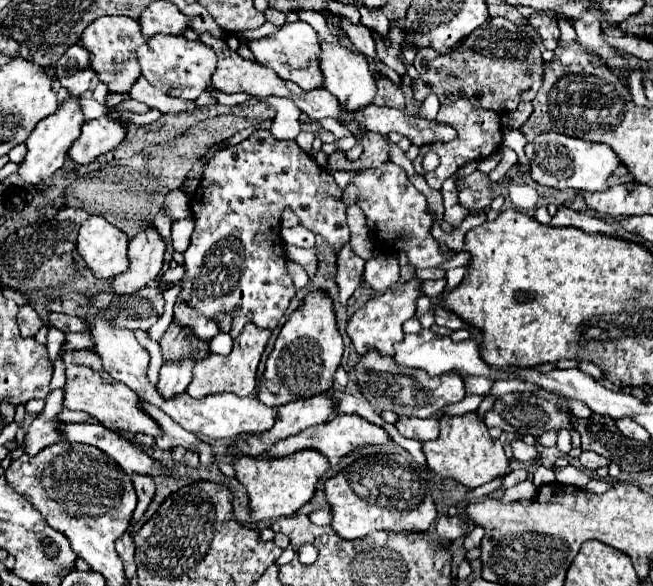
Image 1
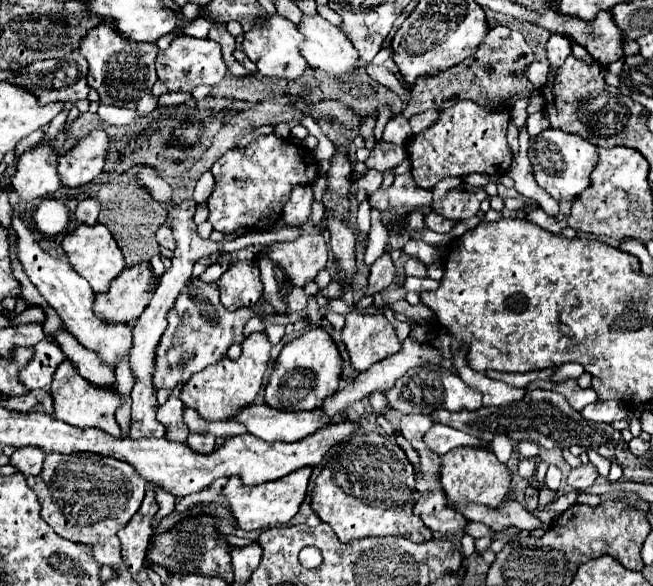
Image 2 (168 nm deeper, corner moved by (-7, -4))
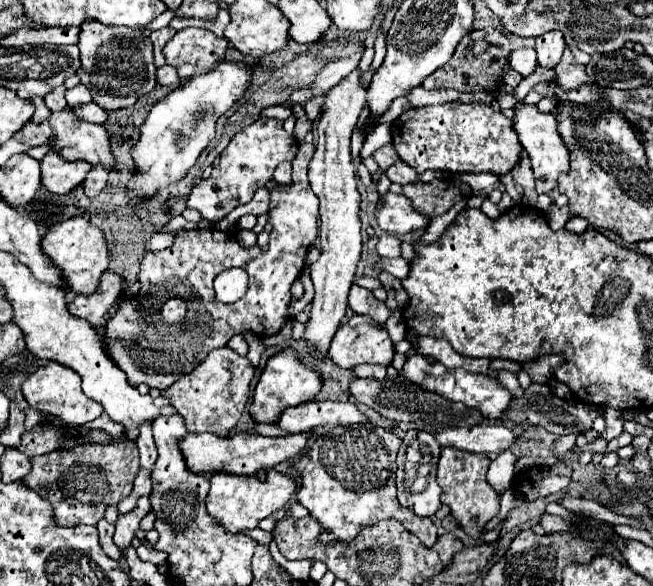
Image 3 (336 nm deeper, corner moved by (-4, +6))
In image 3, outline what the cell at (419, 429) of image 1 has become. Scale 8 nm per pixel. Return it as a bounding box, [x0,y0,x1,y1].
[435,424,515,456]

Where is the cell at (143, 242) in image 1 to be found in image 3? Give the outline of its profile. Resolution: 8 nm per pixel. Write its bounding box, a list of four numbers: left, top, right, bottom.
[69,272,125,328]

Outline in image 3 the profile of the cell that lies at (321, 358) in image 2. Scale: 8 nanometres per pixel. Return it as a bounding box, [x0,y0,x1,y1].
[251,348,323,424]

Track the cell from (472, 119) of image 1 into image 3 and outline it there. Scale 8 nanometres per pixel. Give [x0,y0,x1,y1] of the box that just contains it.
[393,102,521,174]

